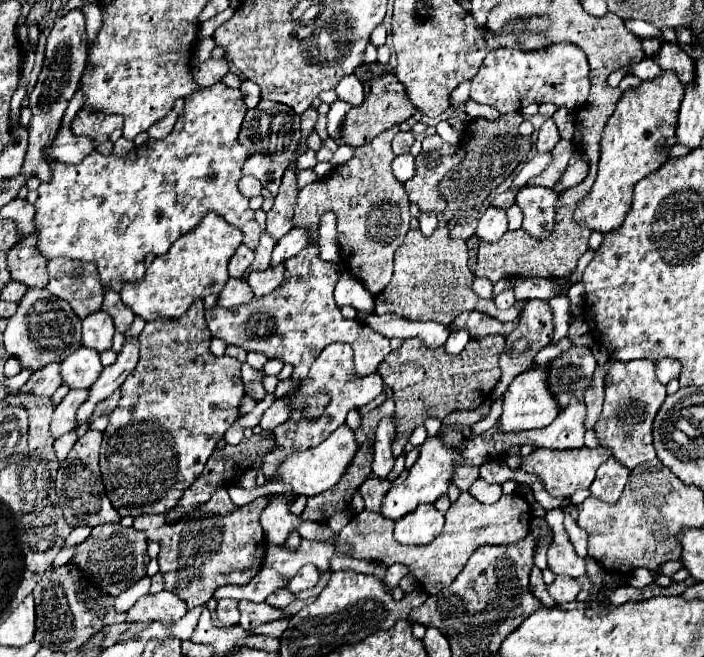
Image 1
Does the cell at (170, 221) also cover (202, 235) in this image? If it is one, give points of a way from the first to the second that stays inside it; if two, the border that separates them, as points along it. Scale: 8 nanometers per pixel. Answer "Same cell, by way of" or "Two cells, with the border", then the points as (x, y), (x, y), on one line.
Two cells, with the border (168, 250), (180, 237), (195, 229), (207, 212), (218, 213), (218, 215), (223, 217)

